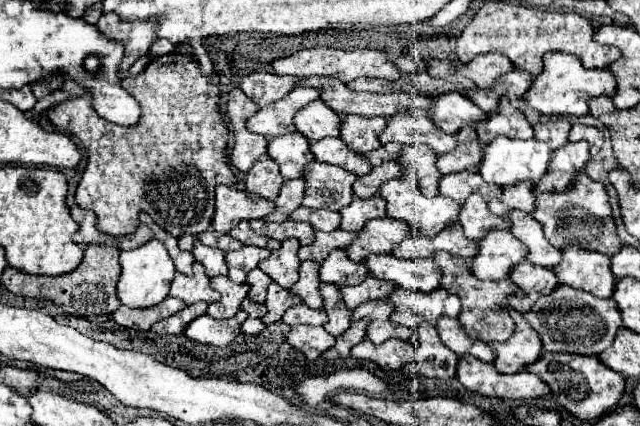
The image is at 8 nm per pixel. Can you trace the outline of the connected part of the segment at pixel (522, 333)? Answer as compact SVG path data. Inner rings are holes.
M508 309L508 313L512 315L516 329L514 335L504 341L504 343L492 343L490 347L496 351L496 369L500 373L518 373L524 367L536 363L542 357L542 341L538 337L538 333L532 329L532 325L528 325L528 321L524 321L524 315Z

